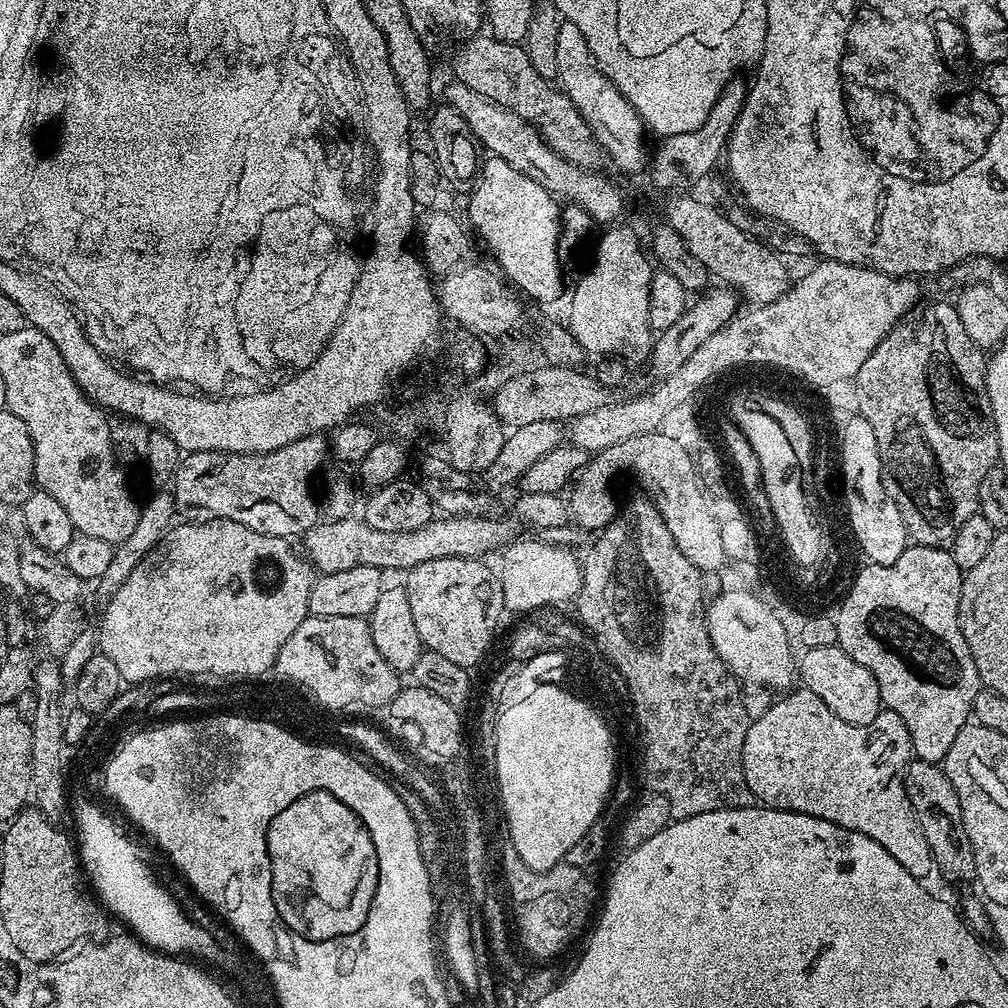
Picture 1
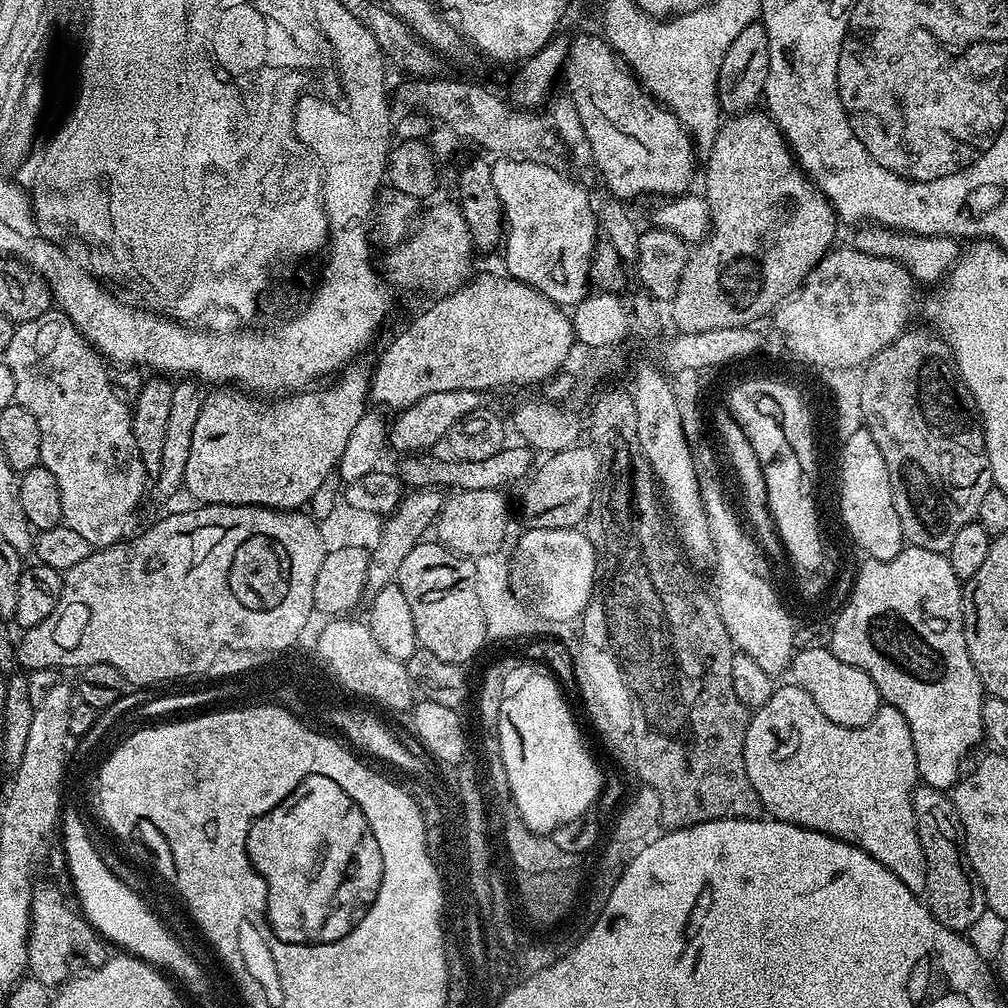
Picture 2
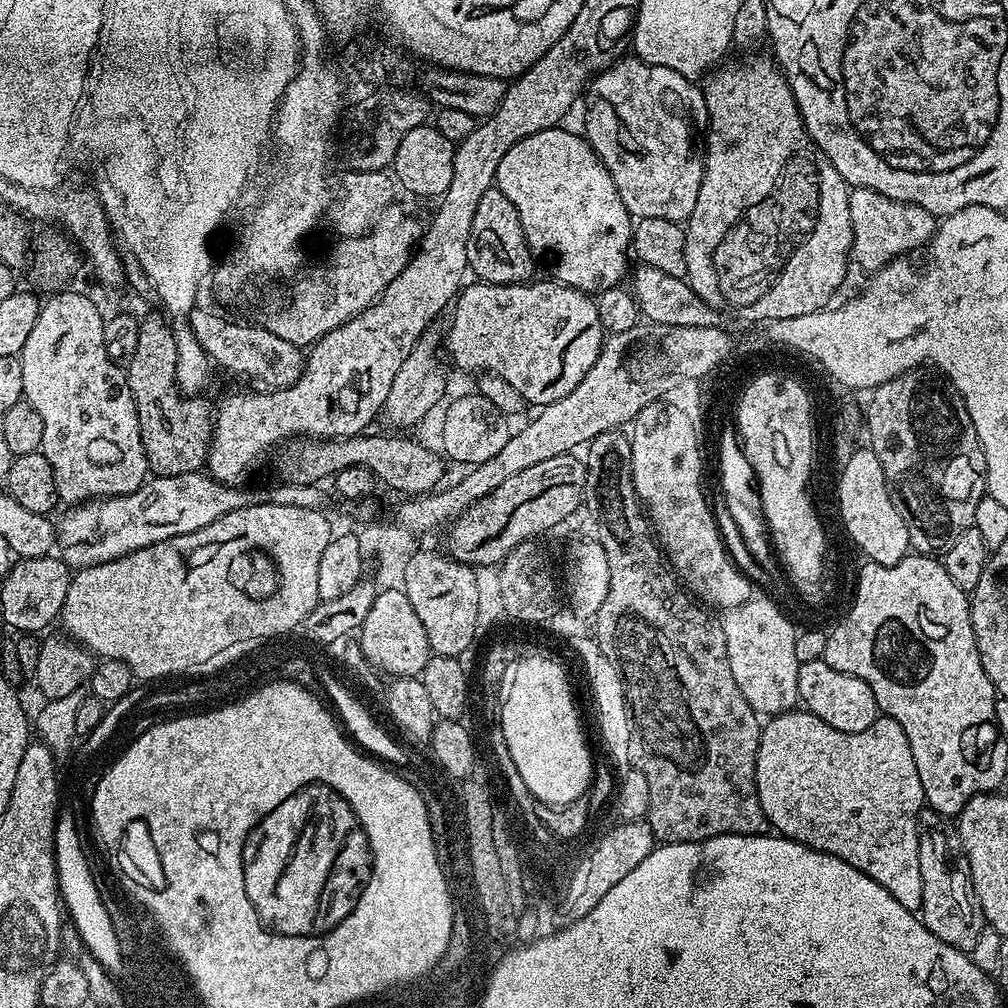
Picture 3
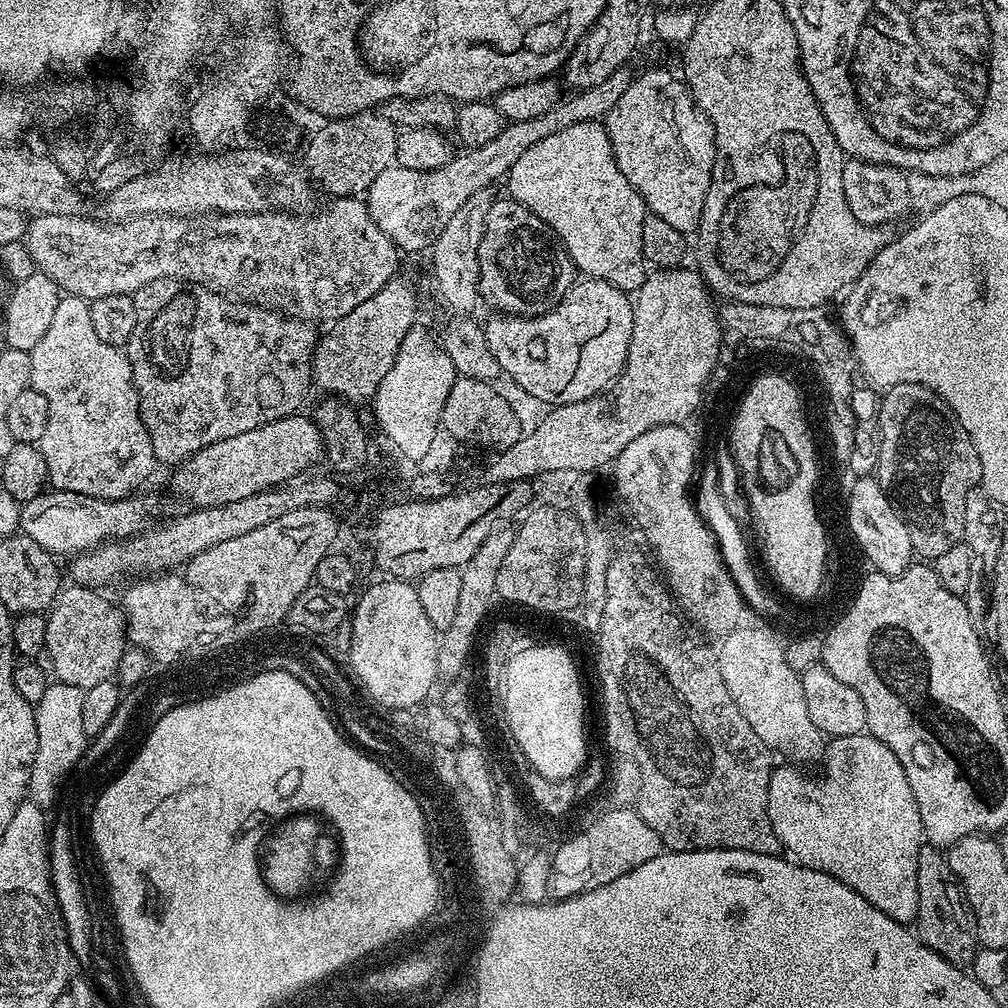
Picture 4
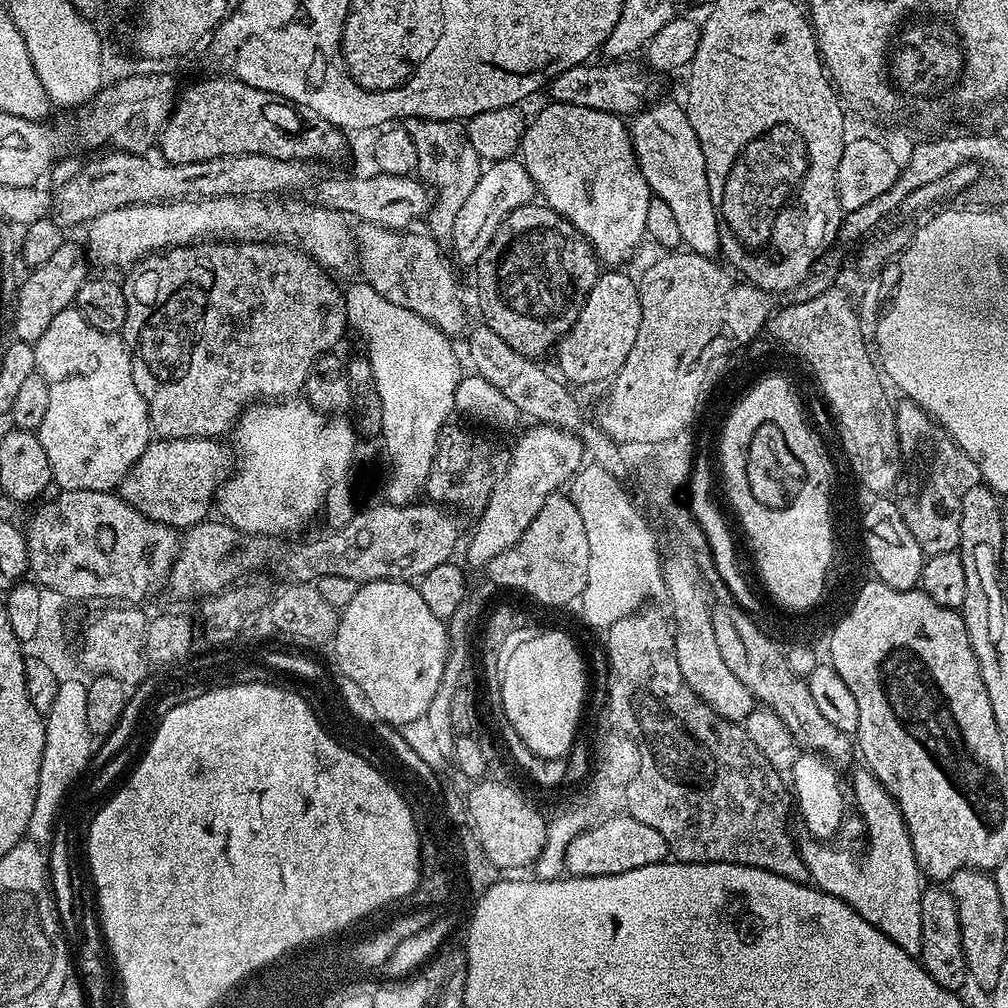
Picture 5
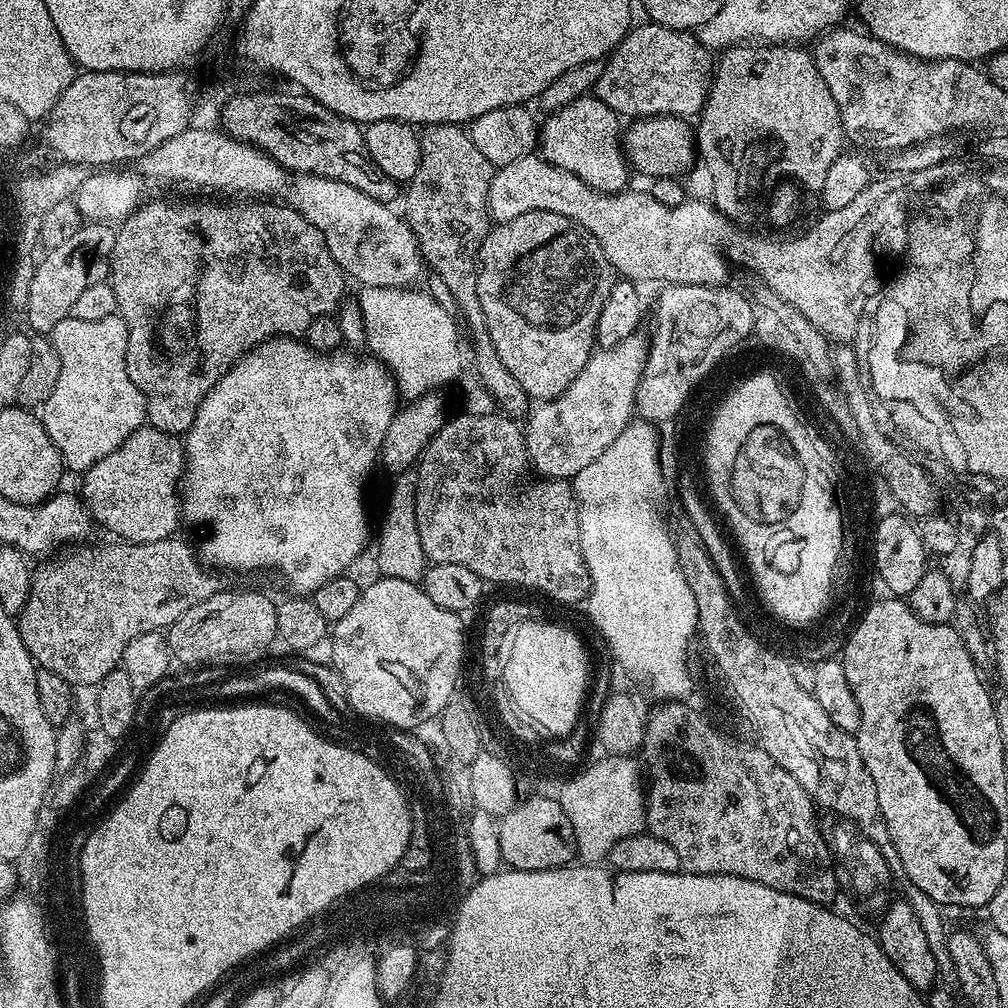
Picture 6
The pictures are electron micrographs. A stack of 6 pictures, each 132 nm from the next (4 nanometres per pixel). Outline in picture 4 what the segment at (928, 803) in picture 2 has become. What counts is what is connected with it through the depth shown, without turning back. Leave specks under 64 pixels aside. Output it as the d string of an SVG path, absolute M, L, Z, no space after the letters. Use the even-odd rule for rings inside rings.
M925 846L918 854L918 914L914 931L922 943L951 964L971 965L978 951L976 919L964 897L964 888L954 870L950 870L947 855L935 846Z

